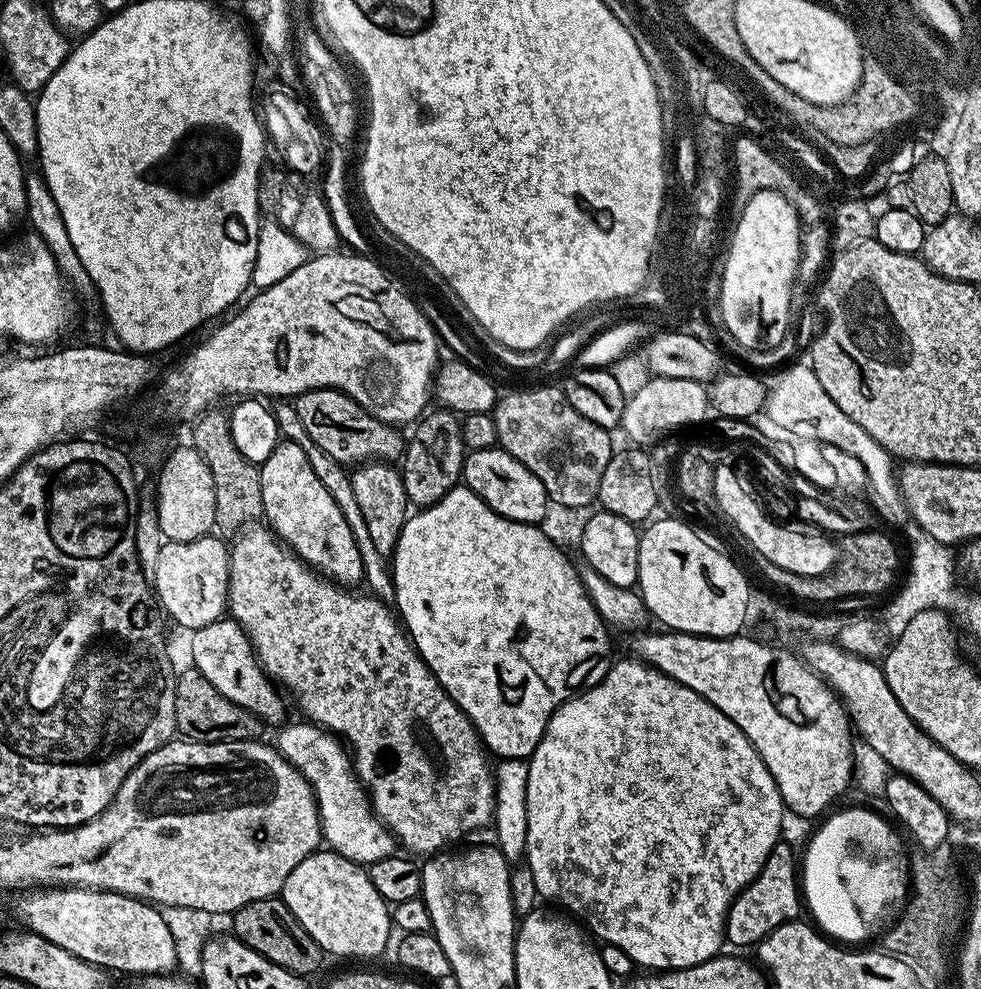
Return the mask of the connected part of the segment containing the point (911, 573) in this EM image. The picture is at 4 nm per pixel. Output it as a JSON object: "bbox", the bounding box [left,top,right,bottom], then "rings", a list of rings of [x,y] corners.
{"bbox":[888,527,958,630],"rings":[[[920,527],[910,528],[908,544],[912,547],[912,565],[908,568],[908,581],[905,582],[904,589],[888,604],[888,620],[896,630],[903,628],[905,622],[914,618],[914,614],[922,614],[922,610],[947,605],[947,600],[956,588],[956,576],[958,580],[958,560],[953,549],[938,542]]]}

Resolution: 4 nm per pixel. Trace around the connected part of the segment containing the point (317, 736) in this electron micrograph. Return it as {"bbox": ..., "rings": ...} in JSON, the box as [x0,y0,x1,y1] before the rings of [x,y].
{"bbox":[274,723,398,866],"rings":[[[285,723],[274,739],[274,747],[307,778],[308,785],[312,787],[312,795],[320,808],[323,843],[342,858],[353,860],[361,866],[393,855],[397,851],[398,841],[373,812],[368,793],[356,776],[344,741],[314,723],[299,723]]]}

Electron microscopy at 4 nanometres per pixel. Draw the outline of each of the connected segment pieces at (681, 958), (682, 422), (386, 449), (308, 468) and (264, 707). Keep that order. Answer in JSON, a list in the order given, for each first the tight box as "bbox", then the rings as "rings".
[{"bbox":[526,658,786,970],"rings":[[[639,658],[631,659],[632,660],[617,659],[612,667],[609,668],[604,681],[596,684],[592,688],[585,688],[584,691],[577,692],[571,700],[567,700],[565,704],[558,706],[556,712],[550,718],[550,722],[546,726],[542,738],[538,742],[538,746],[532,751],[532,755],[527,757],[526,763],[529,770],[529,780],[526,782],[526,810],[528,811],[526,863],[534,876],[534,886],[537,887],[537,894],[541,901],[553,900],[556,904],[564,903],[565,906],[569,908],[567,911],[571,913],[577,921],[582,922],[583,927],[587,929],[597,941],[603,942],[604,944],[613,944],[622,950],[626,950],[626,954],[632,959],[633,965],[640,967],[641,964],[641,966],[644,967],[641,969],[644,970],[679,970],[681,968],[693,968],[702,962],[711,960],[713,956],[721,951],[720,943],[723,945],[726,940],[724,923],[728,917],[730,906],[736,901],[736,896],[741,890],[762,870],[762,866],[766,862],[770,850],[774,850],[774,846],[781,843],[782,836],[780,836],[780,827],[784,824],[786,809],[784,800],[780,796],[780,791],[774,782],[774,778],[770,774],[770,770],[766,770],[766,762],[762,762],[758,750],[754,750],[750,738],[746,738],[746,734],[741,728],[734,726],[734,722],[730,722],[730,718],[726,718],[726,714],[722,714],[722,710],[718,710],[718,706],[706,702],[706,698],[702,698],[702,694],[690,690],[690,686],[682,686],[682,682],[678,682],[674,678],[662,674],[658,669],[653,668],[651,664],[645,664],[644,661]]]},{"bbox":[620,376,710,446],"rings":[[[654,376],[627,399],[620,428],[631,439],[631,443],[648,446],[648,443],[670,432],[702,421],[709,408],[710,400],[705,385],[682,378]]]},{"bbox":[295,387,406,466],"rings":[[[312,387],[309,392],[302,392],[295,397],[296,416],[300,419],[300,424],[304,427],[304,432],[329,456],[332,460],[337,460],[340,464],[347,466],[359,466],[369,462],[396,462],[404,455],[406,447],[406,436],[399,427],[391,424],[384,424],[378,418],[374,418],[363,408],[354,398],[350,398],[344,392],[339,392],[336,388]]]},{"bbox":[259,442,364,586],"rings":[[[287,442],[277,444],[270,458],[259,465],[259,470],[263,519],[267,527],[321,576],[341,586],[356,586],[364,576],[364,560],[360,557],[356,536],[331,490],[316,477],[303,446]]]},{"bbox":[190,618,285,725],"rings":[[[221,618],[212,625],[202,626],[201,629],[193,631],[190,638],[191,663],[206,678],[206,682],[213,684],[221,694],[226,694],[230,702],[238,702],[238,706],[253,712],[261,721],[268,723],[269,720],[270,723],[279,725],[285,719],[285,697],[260,667],[256,653],[252,650],[252,643],[248,641],[248,635],[244,633],[240,624],[231,618]]]}]

